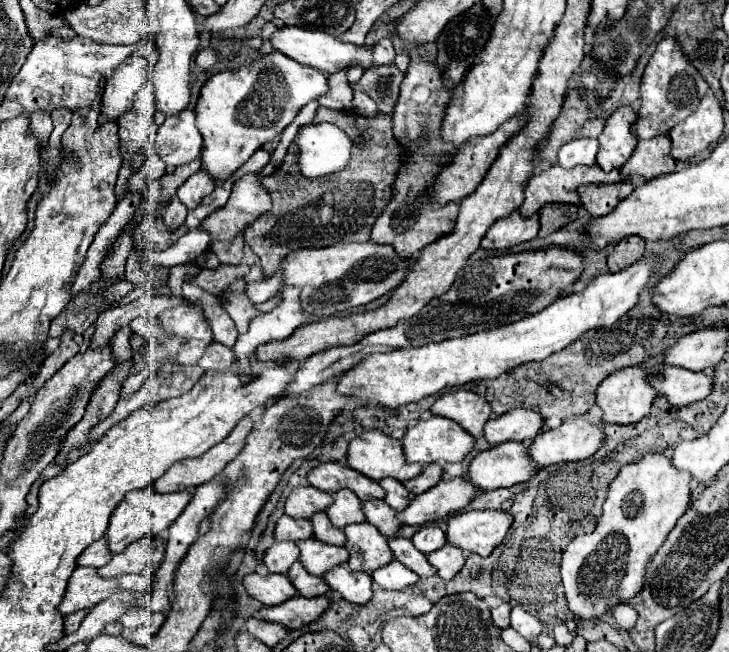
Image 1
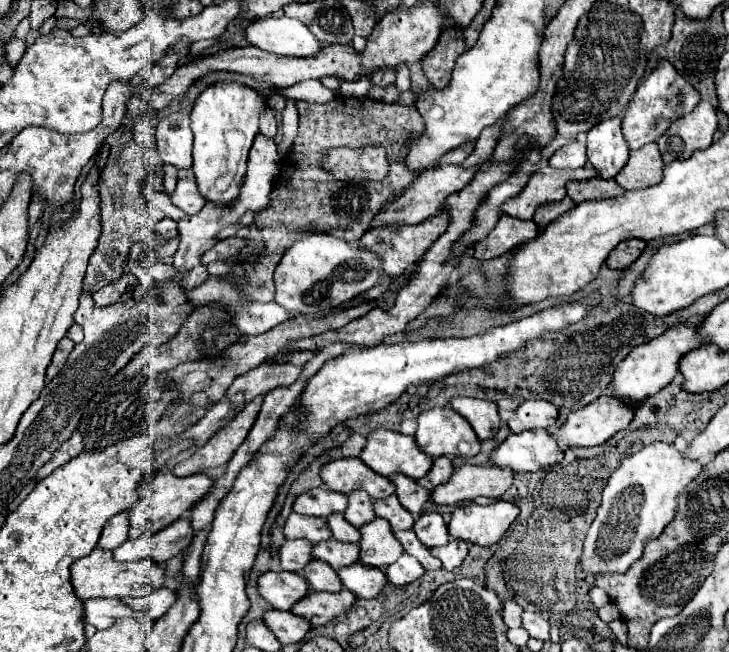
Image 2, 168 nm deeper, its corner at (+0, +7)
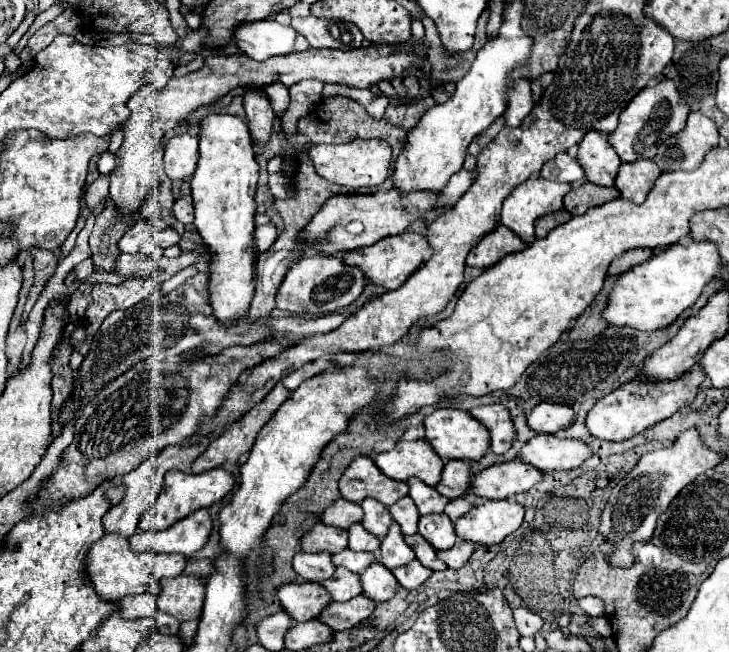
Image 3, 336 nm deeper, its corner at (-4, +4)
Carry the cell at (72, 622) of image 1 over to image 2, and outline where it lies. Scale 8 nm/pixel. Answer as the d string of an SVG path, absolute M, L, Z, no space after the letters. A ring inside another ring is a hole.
M90 599L84 603L86 611L86 623L94 625L96 629L108 629L114 625L120 617L132 617L136 621L144 621L148 617L144 611L134 611L128 605L124 605L120 599Z

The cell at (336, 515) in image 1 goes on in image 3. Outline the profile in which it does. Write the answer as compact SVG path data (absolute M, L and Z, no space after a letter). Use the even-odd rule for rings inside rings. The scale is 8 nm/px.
M366 498L360 506L362 506L362 510L364 510L362 526L364 526L370 534L382 538L384 532L388 532L388 526L390 526L390 522L392 522L392 516L390 516L388 508L382 506L378 500L372 500L372 498Z

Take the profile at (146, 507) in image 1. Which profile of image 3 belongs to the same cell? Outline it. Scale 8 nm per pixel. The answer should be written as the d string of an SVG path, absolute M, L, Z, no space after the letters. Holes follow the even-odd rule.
M214 468L208 470L204 474L190 474L190 472L168 472L164 478L164 488L158 496L158 500L154 502L154 506L150 506L138 522L138 530L140 532L152 532L152 530L164 530L170 528L174 522L186 518L188 514L200 510L200 508L210 508L212 504L216 504L218 500L222 500L234 486L234 478L224 472L222 468Z

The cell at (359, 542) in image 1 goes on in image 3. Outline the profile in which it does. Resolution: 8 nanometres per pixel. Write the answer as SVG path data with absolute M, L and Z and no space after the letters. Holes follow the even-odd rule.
M394 522L388 530L388 534L380 540L380 562L388 568L394 570L402 564L408 564L414 558L412 548L404 542L404 536L400 532L400 526Z

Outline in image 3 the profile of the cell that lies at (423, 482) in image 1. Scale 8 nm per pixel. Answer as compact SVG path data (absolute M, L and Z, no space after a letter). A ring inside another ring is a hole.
M448 460L436 490L452 500L460 498L468 486L470 486L470 464L464 460Z

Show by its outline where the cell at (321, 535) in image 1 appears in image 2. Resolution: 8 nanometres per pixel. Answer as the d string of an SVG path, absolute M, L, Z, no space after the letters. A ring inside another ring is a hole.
M334 513L334 515L330 515L326 521L328 521L328 525L330 525L330 531L332 531L334 539L346 541L346 543L358 543L358 541L360 541L360 531L358 531L354 525L350 525L350 523L344 519L342 513Z

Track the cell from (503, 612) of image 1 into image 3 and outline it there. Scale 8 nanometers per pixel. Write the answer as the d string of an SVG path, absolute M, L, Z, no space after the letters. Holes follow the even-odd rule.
M516 608L514 610L514 622L520 632L520 636L534 636L542 628L542 618L528 608Z

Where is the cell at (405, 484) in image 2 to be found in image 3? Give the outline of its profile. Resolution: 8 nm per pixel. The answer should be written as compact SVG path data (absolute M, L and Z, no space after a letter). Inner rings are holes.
M410 478L408 486L410 486L408 496L414 500L420 516L426 516L426 514L432 514L432 512L442 512L444 506L450 502L448 498L440 496L432 486L426 486L422 480Z

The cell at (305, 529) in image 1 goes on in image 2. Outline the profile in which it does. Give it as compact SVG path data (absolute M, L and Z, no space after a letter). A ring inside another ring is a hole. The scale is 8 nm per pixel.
M292 513L286 519L284 535L286 535L286 539L300 539L300 537L304 537L310 543L320 543L320 541L332 539L332 533L330 533L330 529L326 525L326 519L298 515L298 513Z

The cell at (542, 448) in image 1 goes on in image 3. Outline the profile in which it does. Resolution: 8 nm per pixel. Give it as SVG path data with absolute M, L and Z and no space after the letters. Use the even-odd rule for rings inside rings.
M698 366L692 368L692 372L676 378L676 380L664 380L660 384L636 384L636 380L620 386L616 392L604 396L604 400L598 400L594 408L588 412L586 428L594 438L616 442L616 440L628 440L642 430L666 420L676 410L692 404L696 398L696 392L700 384L704 382L704 372L700 372Z

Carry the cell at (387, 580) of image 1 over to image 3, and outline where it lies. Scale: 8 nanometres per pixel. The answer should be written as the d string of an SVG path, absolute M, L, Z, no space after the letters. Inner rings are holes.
M412 560L410 564L392 570L392 574L394 574L396 580L400 582L400 586L404 586L404 588L408 588L408 590L414 590L414 588L422 586L422 584L426 582L426 578L432 576L432 570L424 568L418 560Z

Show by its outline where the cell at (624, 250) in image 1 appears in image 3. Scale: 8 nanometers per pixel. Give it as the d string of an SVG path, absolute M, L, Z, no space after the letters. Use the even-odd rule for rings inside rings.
M648 248L628 250L628 252L624 252L622 256L618 256L616 260L612 260L612 264L610 264L610 268L608 268L608 274L610 274L610 276L620 276L620 274L632 270L634 266L646 262L650 256L652 256L652 250L648 250Z

